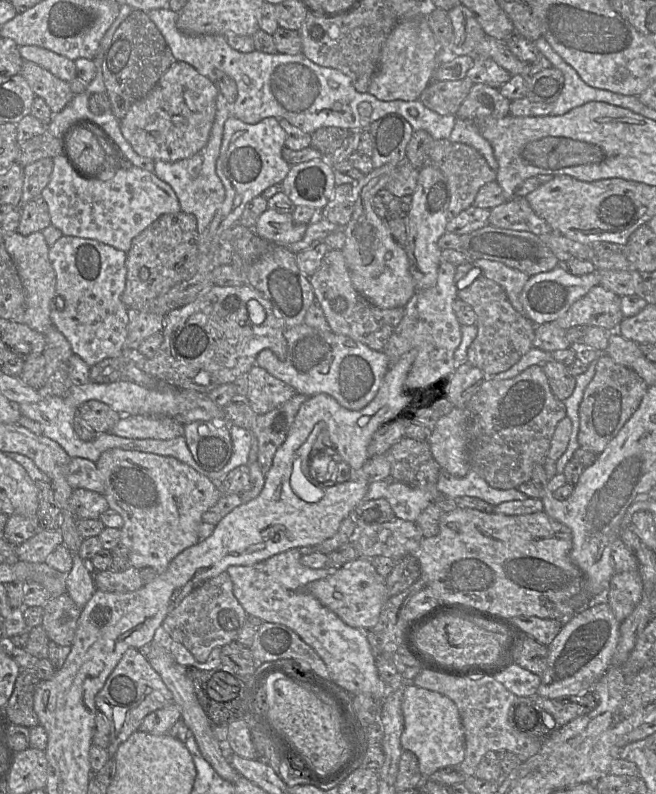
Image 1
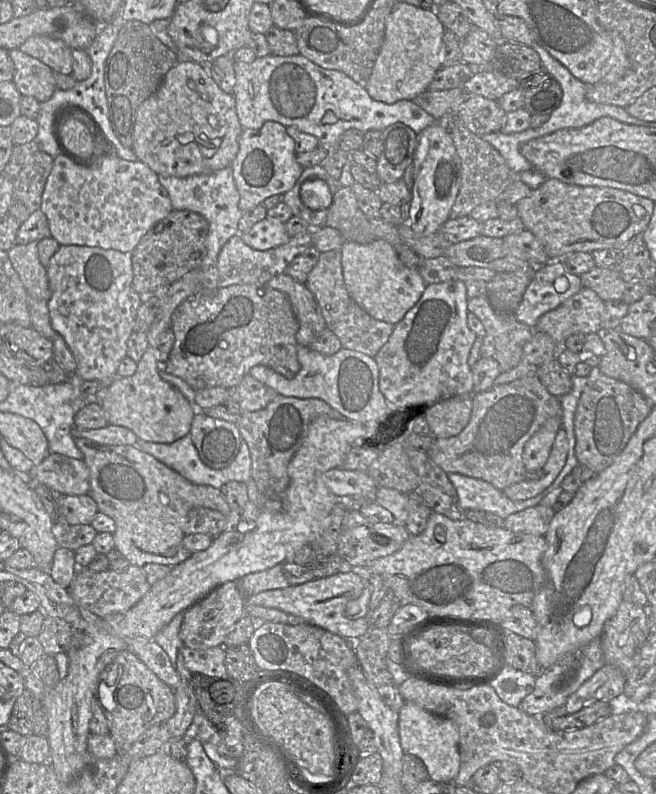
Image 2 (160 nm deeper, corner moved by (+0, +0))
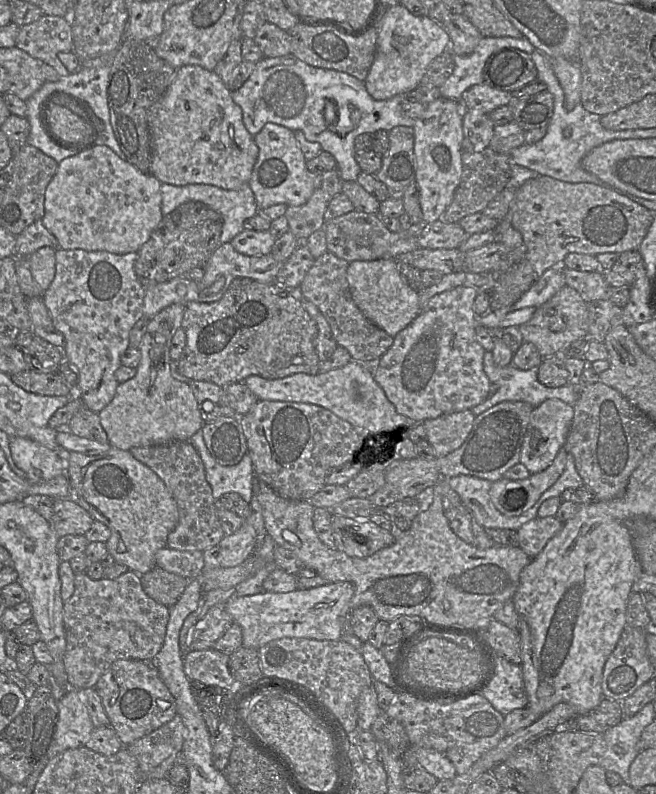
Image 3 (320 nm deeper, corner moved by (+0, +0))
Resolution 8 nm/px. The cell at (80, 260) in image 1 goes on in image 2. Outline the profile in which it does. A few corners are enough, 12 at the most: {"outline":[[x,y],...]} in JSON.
{"outline":[[60,245],[52,329],[108,386],[143,301],[132,253]]}

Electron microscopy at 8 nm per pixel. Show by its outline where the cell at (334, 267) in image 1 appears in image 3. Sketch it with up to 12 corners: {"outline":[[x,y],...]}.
{"outline":[[330,251],[299,287],[359,363],[379,361],[394,337],[355,304],[349,263]]}

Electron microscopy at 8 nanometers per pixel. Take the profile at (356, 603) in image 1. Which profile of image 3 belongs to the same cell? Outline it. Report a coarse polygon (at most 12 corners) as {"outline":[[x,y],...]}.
{"outline":[[355,586],[233,596],[243,647],[340,640]]}

